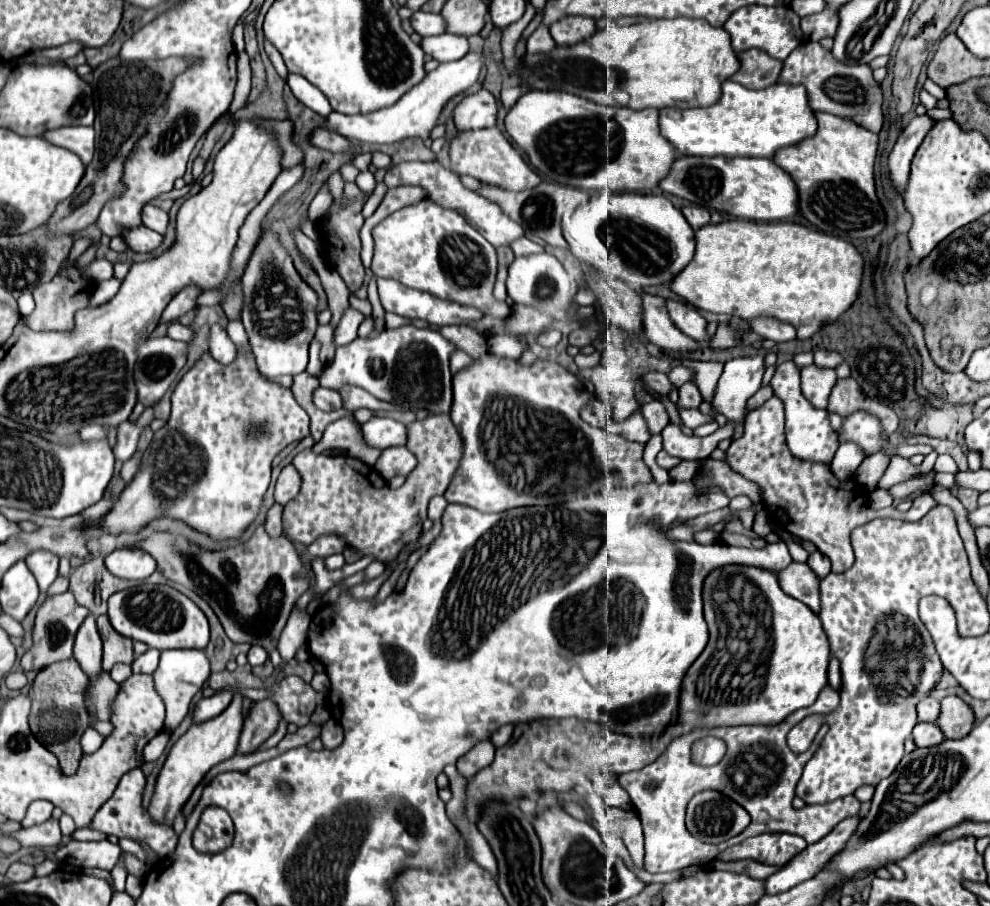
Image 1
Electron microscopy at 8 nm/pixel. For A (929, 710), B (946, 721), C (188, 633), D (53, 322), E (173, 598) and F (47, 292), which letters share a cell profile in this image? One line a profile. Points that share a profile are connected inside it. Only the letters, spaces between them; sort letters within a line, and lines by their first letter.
A
B
C E
D F

